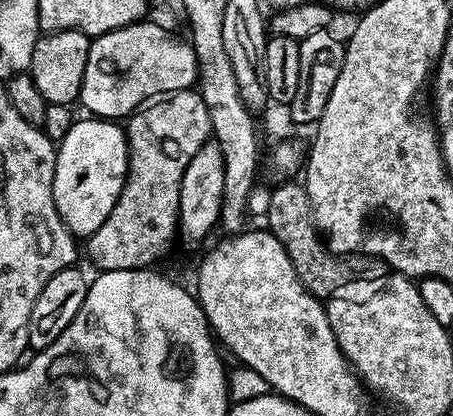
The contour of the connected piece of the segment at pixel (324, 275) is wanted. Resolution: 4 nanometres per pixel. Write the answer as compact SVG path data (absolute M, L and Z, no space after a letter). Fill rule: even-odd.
M280 183L284 184L278 185L268 196L268 224L266 224L266 228L267 231L274 233L278 242L282 242L298 278L306 286L308 292L317 298L331 298L345 291L344 287L351 282L352 276L356 280L380 282L389 275L390 269L387 262L380 259L379 256L356 254L348 259L331 252L320 229L316 226L312 203L303 183Z

